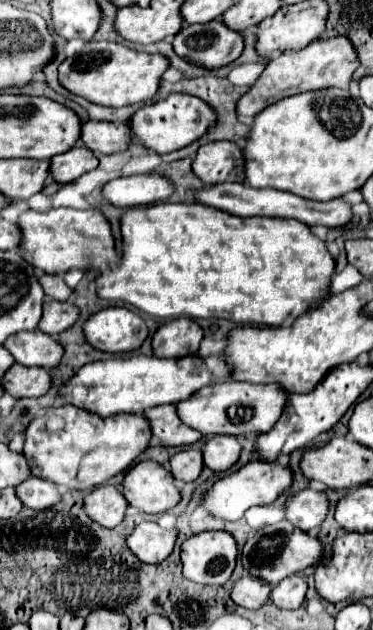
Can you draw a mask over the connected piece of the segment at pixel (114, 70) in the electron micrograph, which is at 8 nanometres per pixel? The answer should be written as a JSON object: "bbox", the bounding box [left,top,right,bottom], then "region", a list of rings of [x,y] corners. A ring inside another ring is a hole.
{"bbox":[59,41,169,107],"region":[[[89,41],[79,55],[61,63],[59,81],[65,89],[85,97],[87,101],[107,107],[125,107],[141,101],[151,101],[159,91],[159,81],[167,67],[169,59],[159,53],[149,55],[115,41]]]}

